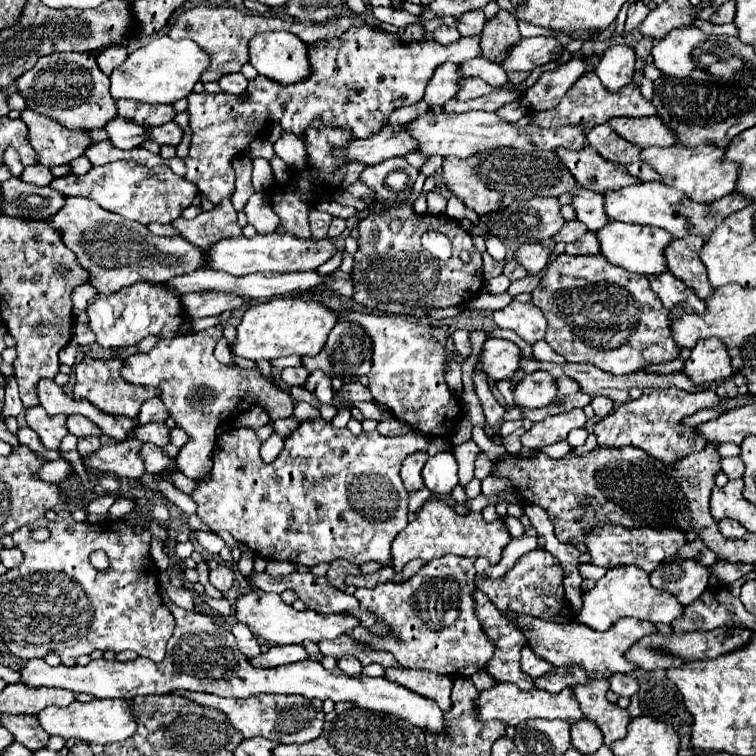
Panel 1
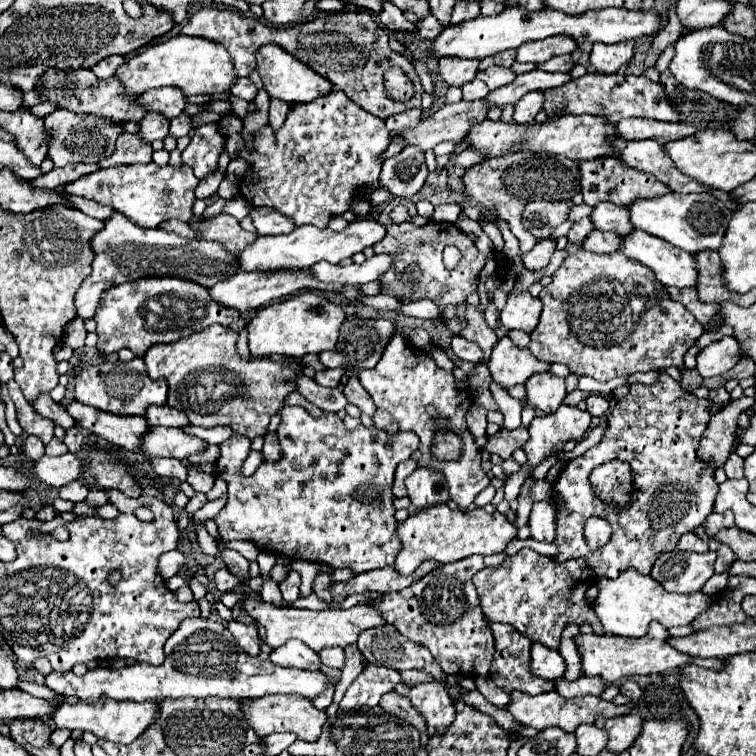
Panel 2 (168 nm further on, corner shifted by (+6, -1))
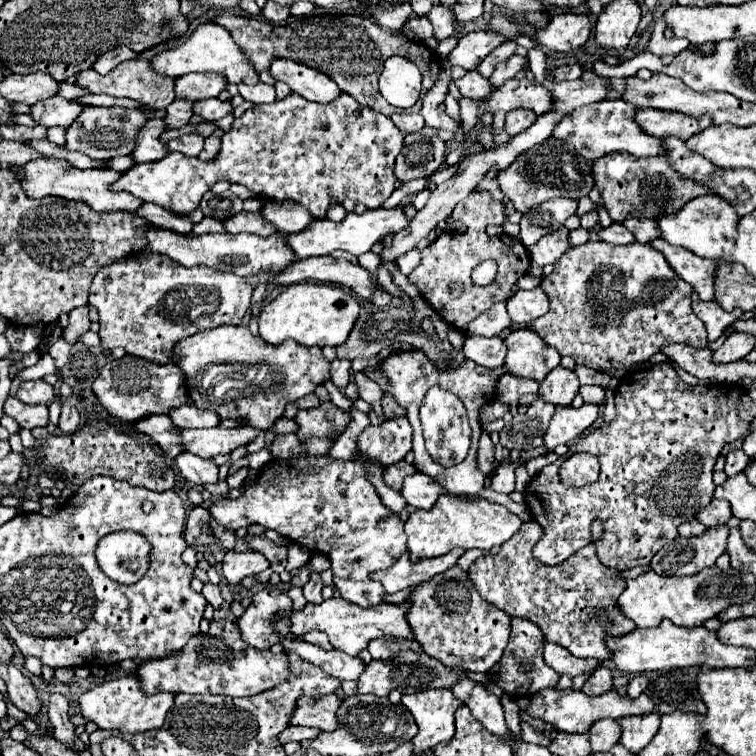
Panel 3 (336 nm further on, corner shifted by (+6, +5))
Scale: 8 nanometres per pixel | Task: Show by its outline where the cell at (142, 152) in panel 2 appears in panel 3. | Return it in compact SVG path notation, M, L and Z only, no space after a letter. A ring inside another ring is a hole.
M153 119L145 123L145 129L141 129L141 137L137 137L137 145L131 153L135 163L159 161L167 153L167 145L159 143L159 135L163 131L165 131L165 123L161 119Z

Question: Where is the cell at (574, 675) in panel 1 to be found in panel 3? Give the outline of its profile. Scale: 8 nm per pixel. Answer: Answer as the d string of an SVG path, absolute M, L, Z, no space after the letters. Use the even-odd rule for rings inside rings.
M597 667L591 675L589 675L589 679L583 683L583 687L581 687L581 691L583 693L587 693L587 695L601 695L601 693L605 693L605 691L609 691L611 689L611 671L607 669L607 667Z

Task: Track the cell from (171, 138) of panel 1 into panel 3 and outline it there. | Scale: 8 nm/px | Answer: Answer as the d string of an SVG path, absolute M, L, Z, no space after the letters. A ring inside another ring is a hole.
M205 99L205 101L193 105L193 115L203 117L203 121L217 121L217 119L229 115L231 111L233 111L233 107L219 99Z

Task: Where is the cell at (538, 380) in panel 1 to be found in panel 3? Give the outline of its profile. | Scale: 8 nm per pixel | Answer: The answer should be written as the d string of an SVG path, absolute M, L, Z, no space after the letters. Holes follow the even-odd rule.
M557 367L547 373L547 377L539 383L539 397L549 401L551 405L571 405L573 397L579 391L579 379L575 371L565 367Z

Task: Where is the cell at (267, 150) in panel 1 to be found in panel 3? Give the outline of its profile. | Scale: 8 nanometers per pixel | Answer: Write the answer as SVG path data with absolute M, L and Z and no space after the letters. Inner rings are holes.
M241 211L229 219L223 221L225 231L229 233L251 233L251 235L261 235L261 237L271 237L277 229L263 221L261 213L249 213L249 211Z

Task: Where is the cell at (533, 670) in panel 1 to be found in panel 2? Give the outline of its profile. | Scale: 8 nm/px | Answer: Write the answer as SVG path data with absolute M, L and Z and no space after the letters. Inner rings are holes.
M533 643L531 667L537 677L547 679L547 681L555 681L555 679L563 677L567 665L565 665L565 659L559 655L559 651L553 651L541 643Z

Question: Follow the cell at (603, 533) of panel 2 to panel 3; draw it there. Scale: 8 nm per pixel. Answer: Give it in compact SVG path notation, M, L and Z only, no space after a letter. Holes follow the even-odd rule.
M531 519L521 525L521 529L507 541L513 543L513 559L499 555L489 555L477 559L469 577L475 583L479 595L505 611L509 617L521 617L535 623L547 641L565 647L575 657L595 657L605 661L611 651L605 647L605 635L619 637L635 629L635 623L621 617L617 609L617 597L625 589L625 581L617 579L617 571L599 563L595 553L595 541L601 537L603 525L593 521L591 543L583 551L573 553L559 565L545 565L533 557L533 543L541 539L541 527Z

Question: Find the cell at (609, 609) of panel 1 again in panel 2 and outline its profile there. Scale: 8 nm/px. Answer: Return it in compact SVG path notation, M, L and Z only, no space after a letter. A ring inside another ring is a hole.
M625 571L617 579L601 577L597 585L599 585L599 595L593 603L593 609L601 619L605 631L613 635L627 635L627 637L643 637L649 631L651 621L659 621L665 627L689 625L703 611L707 611L715 601L711 595L705 595L703 591L689 593L689 595L669 593L655 579L651 579L649 575L643 577L637 571Z

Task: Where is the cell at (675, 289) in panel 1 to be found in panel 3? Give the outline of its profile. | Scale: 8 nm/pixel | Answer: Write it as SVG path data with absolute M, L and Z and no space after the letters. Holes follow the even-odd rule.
M697 293L691 295L691 303L693 303L695 315L697 315L697 317L705 323L705 327L707 327L709 341L715 341L715 339L723 333L723 329L725 329L729 323L737 321L737 319L741 317L741 313L743 313L741 309L733 309L733 311L729 313L729 311L721 309L715 301L701 301L701 299L697 297Z

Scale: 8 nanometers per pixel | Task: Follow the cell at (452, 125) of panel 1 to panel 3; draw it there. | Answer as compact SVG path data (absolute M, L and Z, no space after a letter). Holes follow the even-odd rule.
M615 99L615 101L599 101L593 105L585 105L581 109L575 109L573 113L569 113L569 117L565 117L555 129L553 129L553 137L573 145L577 149L577 153L581 157L585 157L587 161L599 159L603 155L609 153L617 153L617 151L627 151L635 157L651 157L651 155L661 155L663 153L663 143L659 137L651 137L645 135L637 123L633 121L637 107L631 103L625 103L623 99Z

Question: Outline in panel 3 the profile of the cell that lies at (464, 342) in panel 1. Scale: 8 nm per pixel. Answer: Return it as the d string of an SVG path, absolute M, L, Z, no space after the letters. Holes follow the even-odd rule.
M465 337L463 355L481 367L497 369L505 361L505 343L499 337Z

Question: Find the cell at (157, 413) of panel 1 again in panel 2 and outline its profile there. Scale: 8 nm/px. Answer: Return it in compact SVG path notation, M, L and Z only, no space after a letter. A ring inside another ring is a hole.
M165 405L165 407L149 407L145 419L147 419L147 423L151 427L163 425L163 427L177 427L177 429L181 429L181 427L189 425L187 415L183 411L177 411L173 407L169 407L169 405Z

